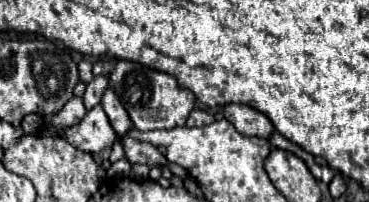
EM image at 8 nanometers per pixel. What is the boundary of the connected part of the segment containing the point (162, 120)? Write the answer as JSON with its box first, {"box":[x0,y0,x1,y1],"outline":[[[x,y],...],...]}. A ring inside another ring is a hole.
{"box":[110,60,194,132],"outline":[[[120,60],[110,74],[110,86],[120,98],[126,112],[130,114],[134,128],[142,132],[158,130],[158,128],[170,130],[184,126],[190,112],[194,110],[194,94],[188,88],[182,88],[174,76],[146,68],[138,62]]]}

